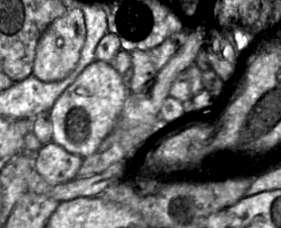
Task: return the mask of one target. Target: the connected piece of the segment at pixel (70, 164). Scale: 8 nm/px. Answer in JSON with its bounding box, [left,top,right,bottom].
[35,141,83,185]

